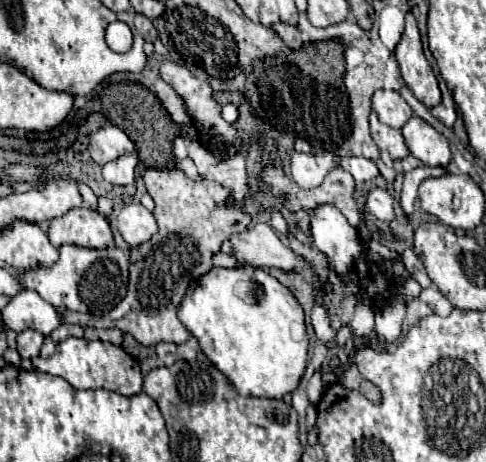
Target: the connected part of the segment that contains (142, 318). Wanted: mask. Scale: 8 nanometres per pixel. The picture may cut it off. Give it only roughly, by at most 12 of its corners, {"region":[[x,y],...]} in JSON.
{"region":[[145,170],[159,232],[131,250],[127,296],[103,316],[145,346],[183,344],[187,288],[251,216],[213,180]]}

